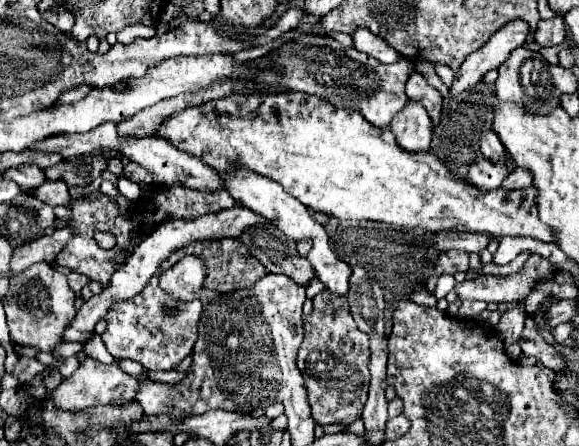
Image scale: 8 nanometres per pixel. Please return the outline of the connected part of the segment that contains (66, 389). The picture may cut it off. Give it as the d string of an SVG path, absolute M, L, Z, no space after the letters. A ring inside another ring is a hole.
M85 358L79 362L79 368L65 378L49 396L49 400L53 402L53 406L57 410L63 412L81 412L85 408L91 406L101 406L101 404L109 404L109 406L123 406L127 402L133 402L137 398L139 392L139 380L125 374L115 362L113 364L101 364L95 358Z

